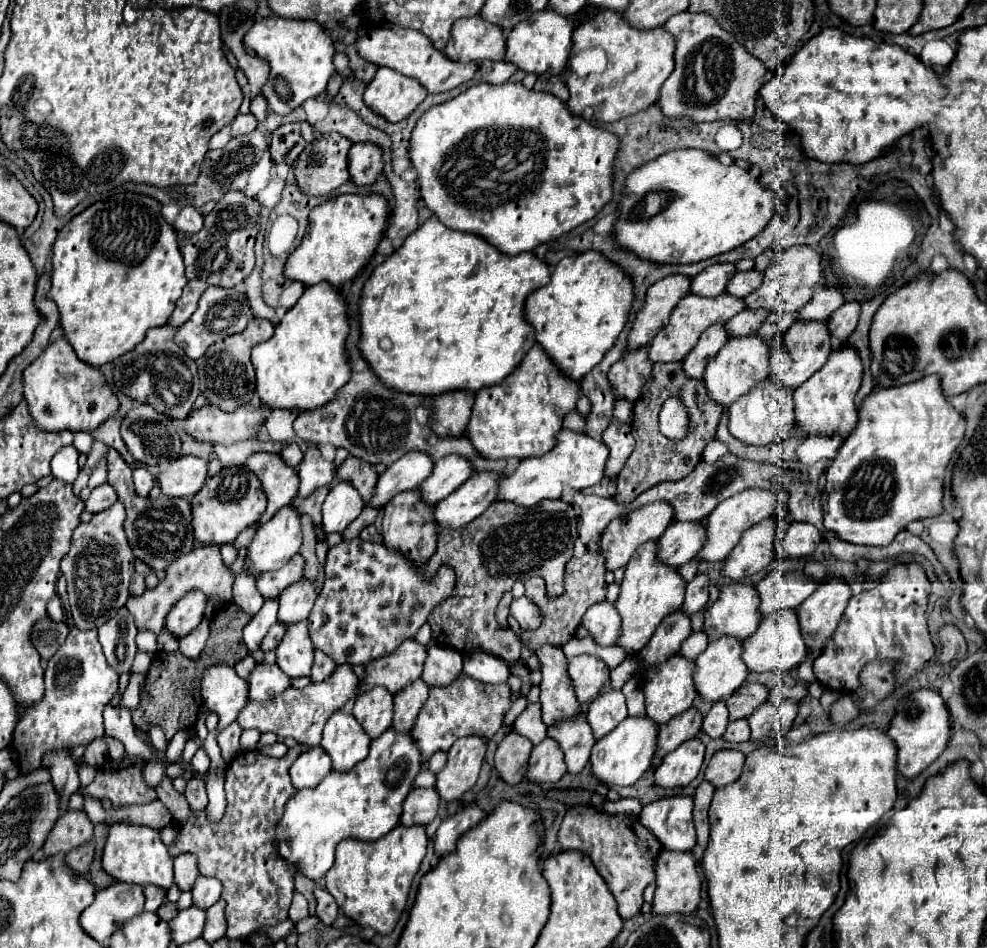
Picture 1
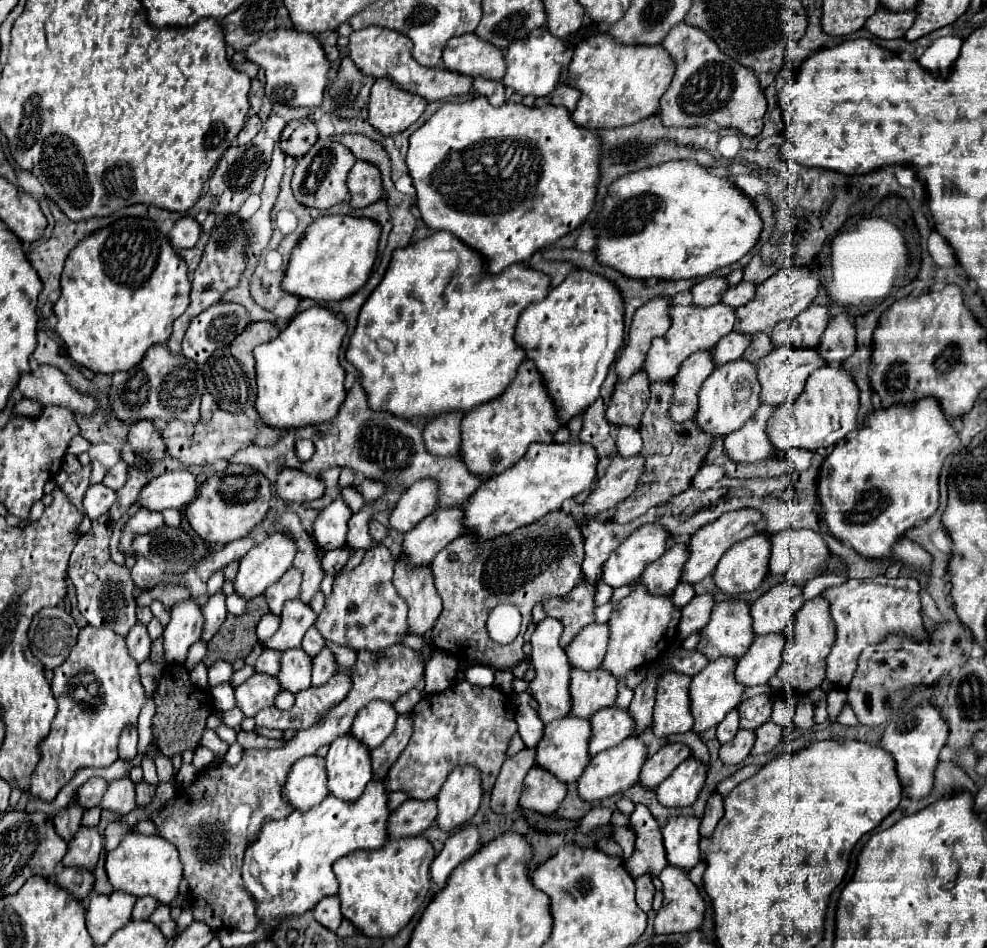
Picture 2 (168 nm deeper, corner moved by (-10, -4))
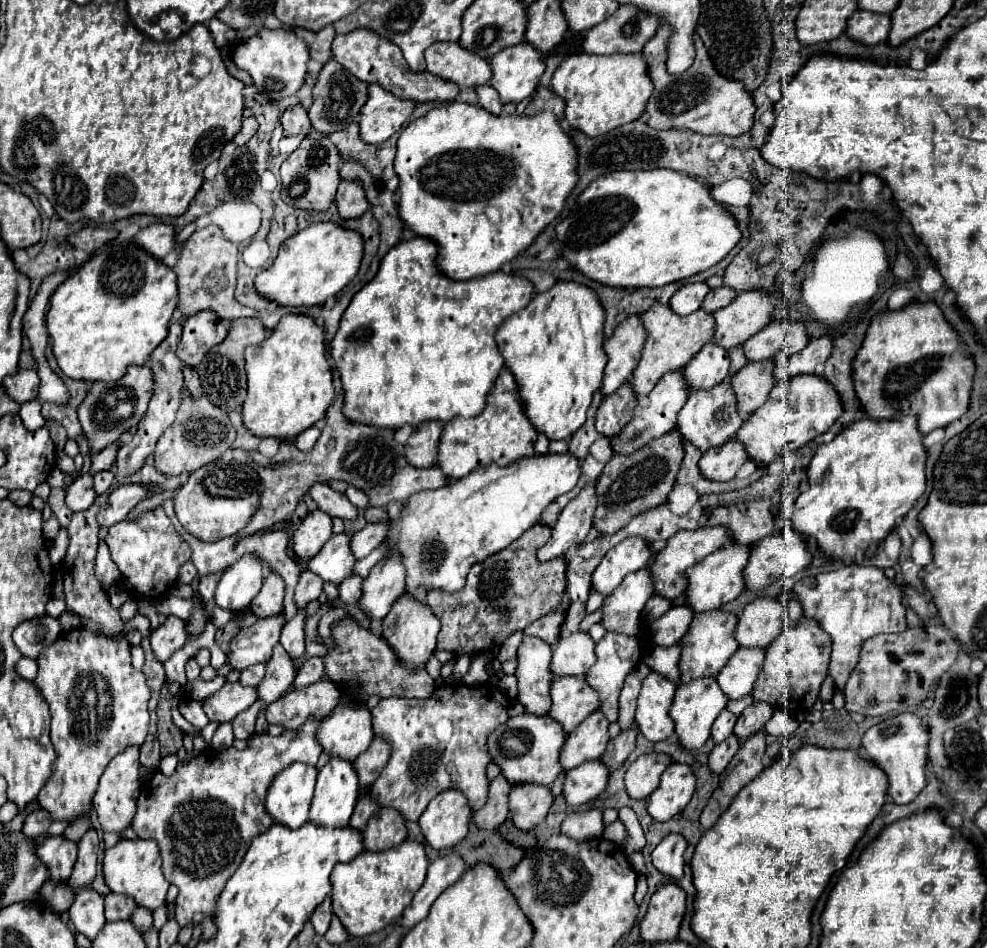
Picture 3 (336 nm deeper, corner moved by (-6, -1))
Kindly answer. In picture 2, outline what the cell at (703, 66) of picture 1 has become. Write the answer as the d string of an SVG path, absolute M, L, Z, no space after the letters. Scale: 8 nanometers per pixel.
M676 25L662 45L676 61L672 85L660 99L660 117L666 127L696 127L712 121L718 127L742 129L750 137L762 133L766 97L754 71L722 53L712 37L704 29L694 29L694 25Z

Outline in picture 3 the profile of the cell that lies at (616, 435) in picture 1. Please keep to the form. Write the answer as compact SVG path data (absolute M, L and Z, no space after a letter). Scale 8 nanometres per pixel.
M596 482L582 488L582 492L568 502L568 506L560 512L550 540L538 550L536 558L540 562L548 562L554 558L566 558L574 546L578 546L588 530L592 528L592 518L596 510L594 486Z

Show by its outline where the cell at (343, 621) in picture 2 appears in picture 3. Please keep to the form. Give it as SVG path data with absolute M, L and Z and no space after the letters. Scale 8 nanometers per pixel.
M350 576L346 582L340 584L340 596L338 602L346 606L358 606L358 596L360 596L362 580L358 576Z

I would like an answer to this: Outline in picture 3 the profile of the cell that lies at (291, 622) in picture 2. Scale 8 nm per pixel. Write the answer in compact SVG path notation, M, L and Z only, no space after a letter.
M282 614L274 618L258 620L254 626L244 628L230 640L230 654L226 664L232 670L244 670L258 662L268 662L274 646L278 644L280 632L284 626Z

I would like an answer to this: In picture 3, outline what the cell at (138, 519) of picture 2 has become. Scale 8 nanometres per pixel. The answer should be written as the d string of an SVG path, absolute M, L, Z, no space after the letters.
M158 506L150 512L140 514L138 518L126 518L112 528L108 528L106 544L110 548L112 562L120 570L120 580L128 594L136 600L144 598L150 602L160 602L168 594L168 590L176 584L178 570L184 562L190 560L190 546L182 540L182 536L174 530L170 518L164 508Z

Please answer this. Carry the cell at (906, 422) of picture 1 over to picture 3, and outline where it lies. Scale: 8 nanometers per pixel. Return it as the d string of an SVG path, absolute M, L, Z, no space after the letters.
M902 416L902 418L896 418L896 420L894 420L894 418L892 418L892 420L872 420L872 418L864 418L864 420L858 420L858 422L850 424L850 426L848 426L846 430L842 430L832 442L818 446L814 458L812 458L810 464L808 464L808 484L810 484L808 490L806 490L806 492L800 492L794 502L780 502L778 512L780 512L780 518L782 518L792 530L796 530L798 534L802 534L802 538L814 540L816 546L818 546L818 550L824 554L826 560L830 560L830 562L844 562L844 560L850 560L850 558L856 558L858 554L862 554L870 544L882 542L882 540L888 536L888 532L894 530L896 520L908 514L908 510L914 506L914 502L916 502L916 500L924 494L924 490L926 490L924 468L926 468L926 448L922 446L922 434L918 432L918 422L916 422L914 416Z

